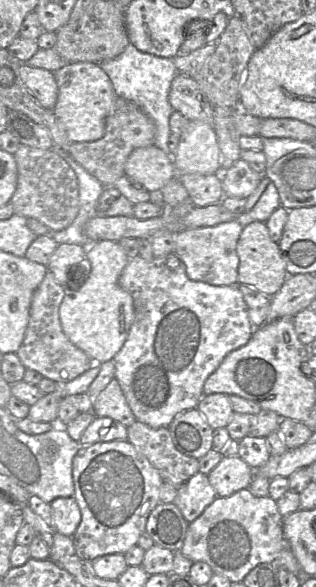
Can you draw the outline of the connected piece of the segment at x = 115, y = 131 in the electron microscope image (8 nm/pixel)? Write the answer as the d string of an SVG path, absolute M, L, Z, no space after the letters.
M117 96L106 117L103 137L93 142L72 143L67 152L103 186L113 186L125 175L125 163L131 152L154 145L155 134L156 127L152 119L133 102Z

